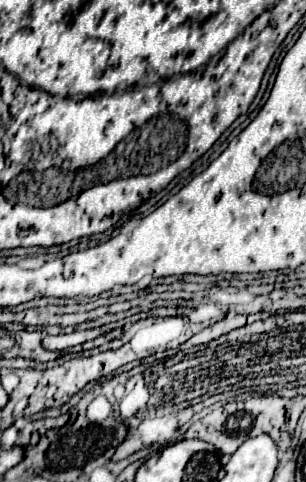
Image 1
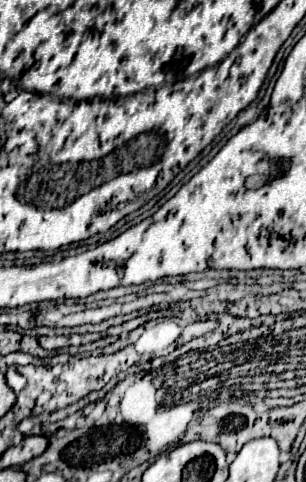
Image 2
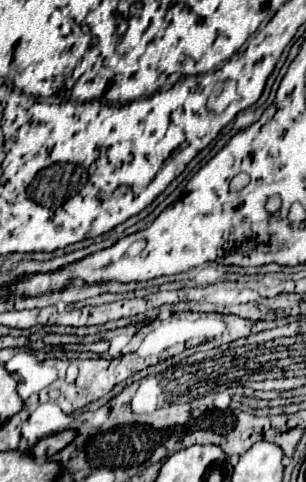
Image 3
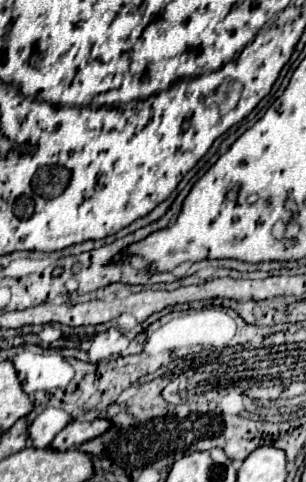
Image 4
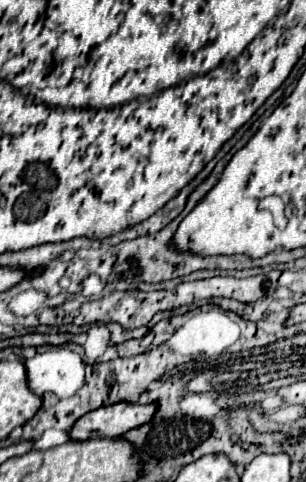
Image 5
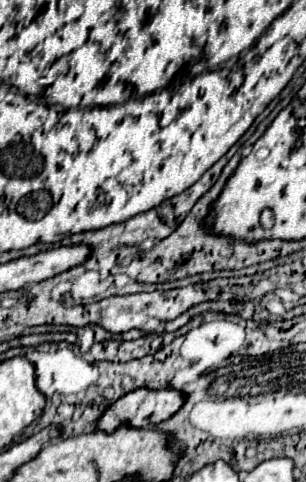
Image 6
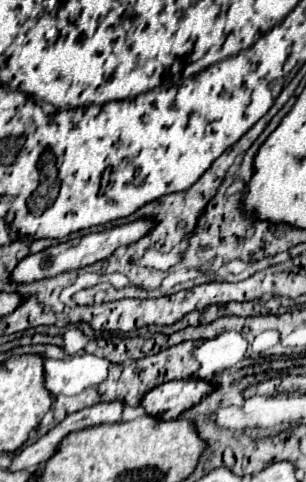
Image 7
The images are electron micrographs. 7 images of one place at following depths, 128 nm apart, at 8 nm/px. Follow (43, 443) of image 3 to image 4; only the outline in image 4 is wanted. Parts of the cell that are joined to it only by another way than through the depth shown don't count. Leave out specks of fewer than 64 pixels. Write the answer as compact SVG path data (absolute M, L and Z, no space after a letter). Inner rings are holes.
M96 418L96 420L90 420L90 422L80 422L80 420L72 420L70 424L66 424L58 434L56 438L52 440L52 448L56 450L68 450L70 446L72 448L78 448L80 444L88 442L88 440L94 440L96 436L102 436L108 428L112 428L112 422L108 418Z

